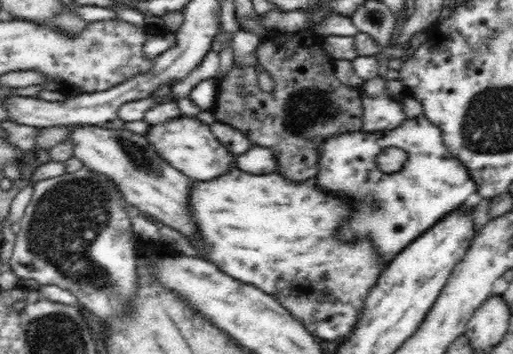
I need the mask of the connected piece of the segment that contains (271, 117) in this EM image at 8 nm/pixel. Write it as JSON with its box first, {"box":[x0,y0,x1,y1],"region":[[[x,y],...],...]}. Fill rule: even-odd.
{"box":[211,36,362,182],"region":[[[279,36],[279,38],[270,38],[261,39],[258,47],[256,48],[256,55],[258,58],[258,64],[260,64],[262,70],[268,72],[270,76],[275,81],[274,90],[271,92],[265,92],[262,89],[258,88],[257,82],[257,70],[255,66],[248,66],[239,68],[234,63],[231,66],[231,70],[227,70],[227,74],[223,74],[223,78],[218,78],[216,80],[217,91],[216,91],[216,100],[214,103],[214,107],[211,109],[216,120],[218,122],[230,125],[235,129],[239,129],[254,145],[264,146],[265,148],[270,148],[276,156],[276,172],[279,174],[283,174],[285,178],[289,178],[291,182],[305,182],[307,178],[313,178],[317,171],[319,170],[319,161],[318,161],[318,146],[326,140],[327,137],[334,137],[335,135],[341,135],[345,133],[355,133],[361,131],[362,127],[362,91],[361,87],[355,86],[345,86],[335,75],[334,75],[334,66],[332,58],[325,53],[325,50],[322,49],[321,40],[319,38],[315,38],[315,46],[311,48],[307,48],[307,44],[305,46],[301,46],[301,42],[299,42],[299,48],[297,48],[297,56],[295,56],[295,44],[297,44],[297,36],[293,36],[293,38],[283,38],[283,36]]]}

